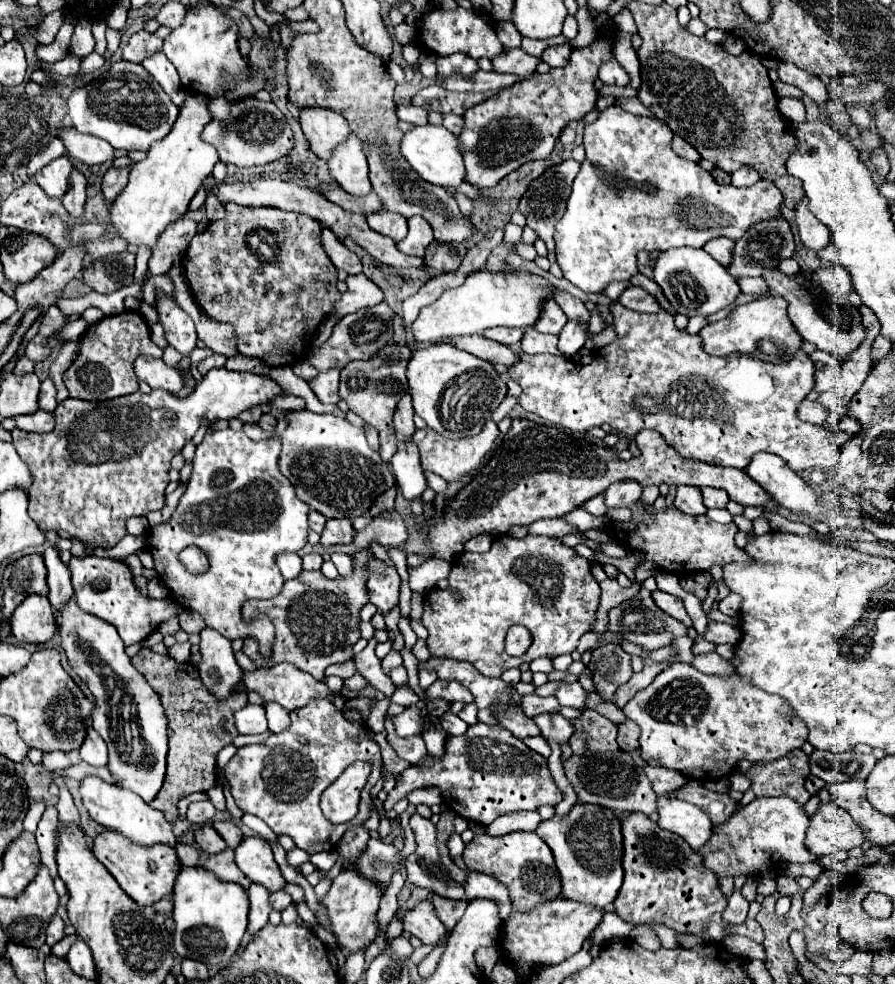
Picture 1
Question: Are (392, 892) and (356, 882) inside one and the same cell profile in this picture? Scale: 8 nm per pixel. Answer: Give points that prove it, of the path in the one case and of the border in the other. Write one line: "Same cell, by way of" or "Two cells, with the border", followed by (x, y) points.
Two cells, with the border (379, 933), (379, 926), (377, 924), (376, 914), (379, 910), (381, 899), (386, 893), (386, 889)

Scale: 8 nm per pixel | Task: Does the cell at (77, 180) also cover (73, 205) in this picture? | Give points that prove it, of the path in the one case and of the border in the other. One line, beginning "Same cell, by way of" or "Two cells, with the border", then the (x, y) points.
Same cell, by way of (77, 193)

